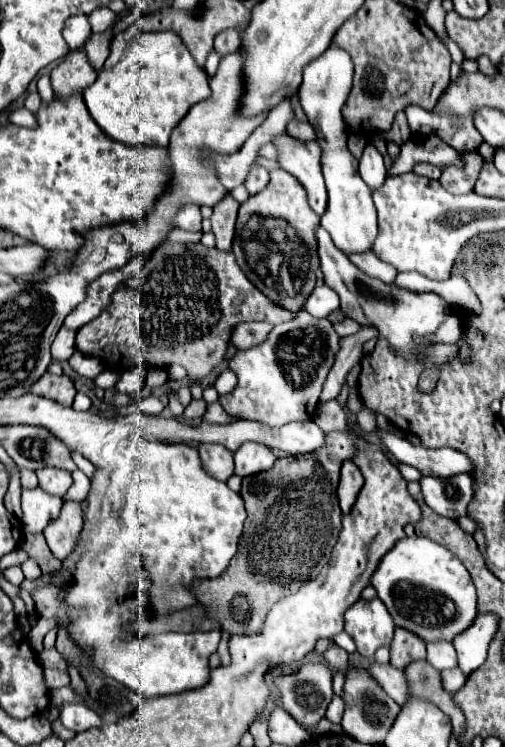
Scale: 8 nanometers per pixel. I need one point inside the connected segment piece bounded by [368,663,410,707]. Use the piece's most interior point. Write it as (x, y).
(393, 681)

